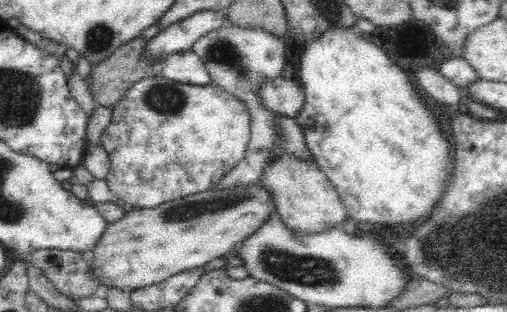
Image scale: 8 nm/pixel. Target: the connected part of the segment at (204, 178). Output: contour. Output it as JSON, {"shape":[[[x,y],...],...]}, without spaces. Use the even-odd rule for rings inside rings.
{"shape":[[[165,77],[135,82],[113,106],[100,143],[109,155],[107,186],[123,204],[152,208],[211,188],[244,157],[250,137],[249,110],[215,83],[195,85]]]}

